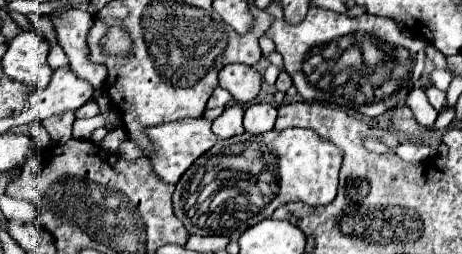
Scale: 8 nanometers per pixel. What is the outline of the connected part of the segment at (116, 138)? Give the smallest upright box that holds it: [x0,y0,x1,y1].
[100,128,126,152]

